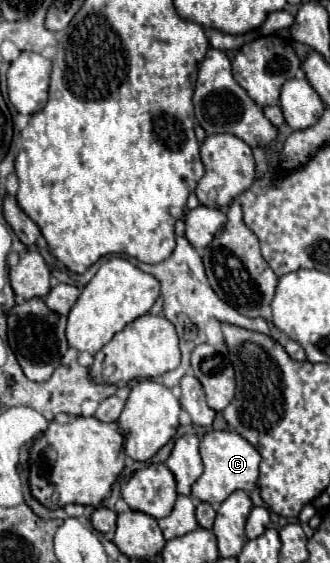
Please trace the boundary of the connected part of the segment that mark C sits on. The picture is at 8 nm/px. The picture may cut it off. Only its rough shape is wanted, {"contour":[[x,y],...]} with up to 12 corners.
{"contour":[[211,430],[193,498],[217,506],[251,492],[261,456],[239,434]]}

